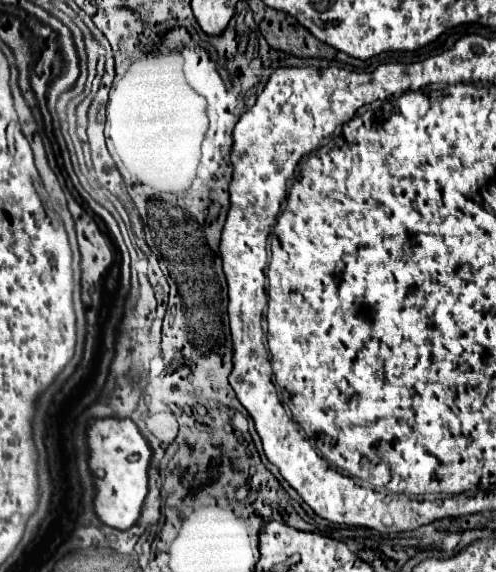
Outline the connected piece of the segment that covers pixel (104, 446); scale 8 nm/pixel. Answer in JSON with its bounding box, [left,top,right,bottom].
[87,418,151,528]

